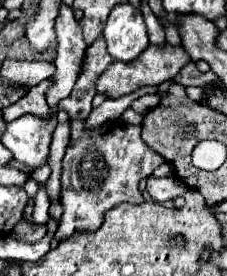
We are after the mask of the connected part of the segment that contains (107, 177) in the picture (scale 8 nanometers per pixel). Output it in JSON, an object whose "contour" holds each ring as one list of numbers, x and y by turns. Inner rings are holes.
{"contour":[[71,120,71,144,63,156,63,190,61,190,61,222,55,232,57,240,69,238,77,230,93,230,101,224,103,212,109,208,131,202,141,204,139,180,149,176,165,160,157,156,141,140,137,124,105,122,97,128,85,128,85,120]]}

